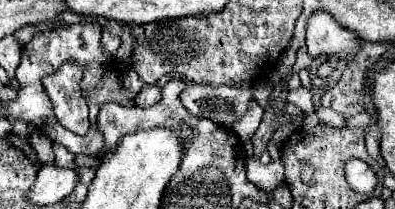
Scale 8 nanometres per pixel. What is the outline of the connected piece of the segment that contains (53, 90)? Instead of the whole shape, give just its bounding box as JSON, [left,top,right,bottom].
[43,61,89,135]

